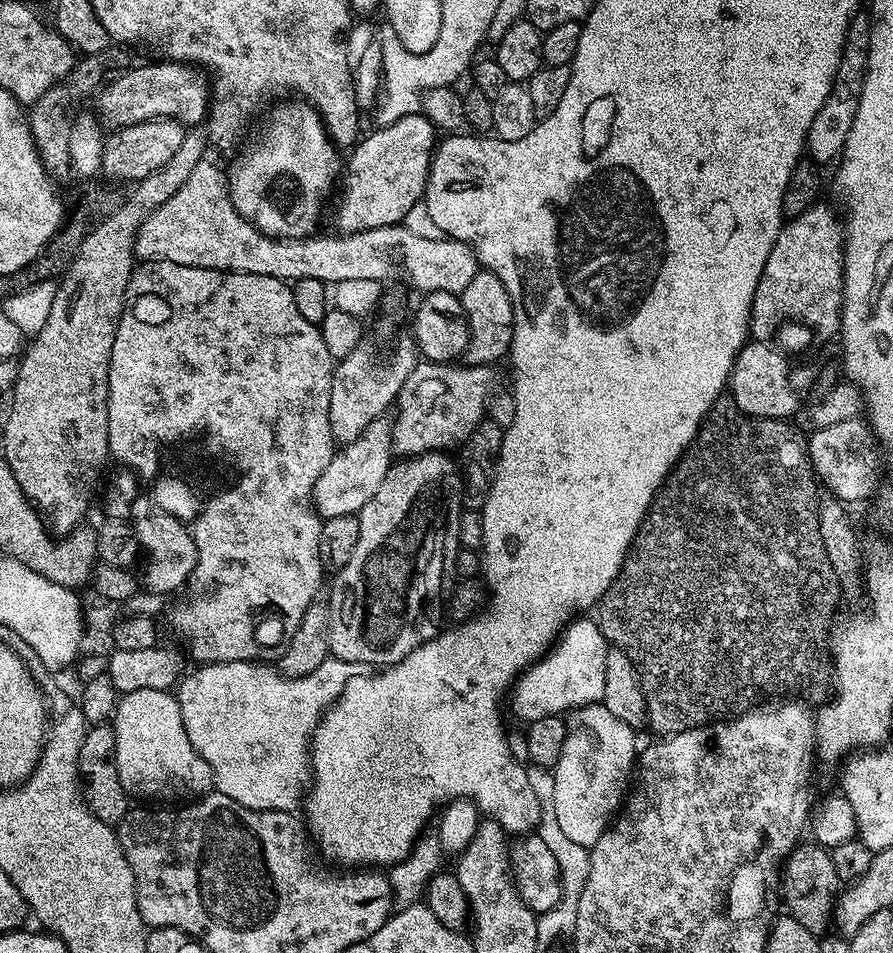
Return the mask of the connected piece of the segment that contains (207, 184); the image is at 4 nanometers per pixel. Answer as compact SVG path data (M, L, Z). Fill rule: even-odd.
M205 158L198 162L198 166L194 170L194 174L190 174L190 178L186 178L186 182L182 184L182 190L178 190L178 194L174 194L172 198L166 202L162 202L162 206L158 206L158 210L154 210L146 218L146 222L140 226L136 232L136 250L135 255L149 260L165 260L166 262L174 262L182 266L194 266L195 268L216 268L219 272L241 272L242 274L266 274L270 278L278 278L289 282L297 282L306 278L318 279L325 286L335 286L340 282L345 282L350 278L370 278L378 281L387 281L387 276L396 268L396 263L400 260L400 268L404 271L404 276L420 291L420 294L429 292L453 292L459 294L466 290L466 286L470 286L470 282L478 271L478 261L474 255L474 250L468 244L462 243L460 240L451 238L441 238L439 240L431 240L421 235L414 234L411 227L405 226L403 223L391 224L390 226L378 226L377 228L367 228L364 232L350 232L336 236L320 236L321 234L313 234L307 238L298 240L277 240L274 236L267 236L265 232L260 232L252 225L252 223L244 218L242 214L238 214L235 205L232 204L231 197L228 196L228 185L226 183L225 173L220 172L220 168L216 164L211 164L211 159Z

